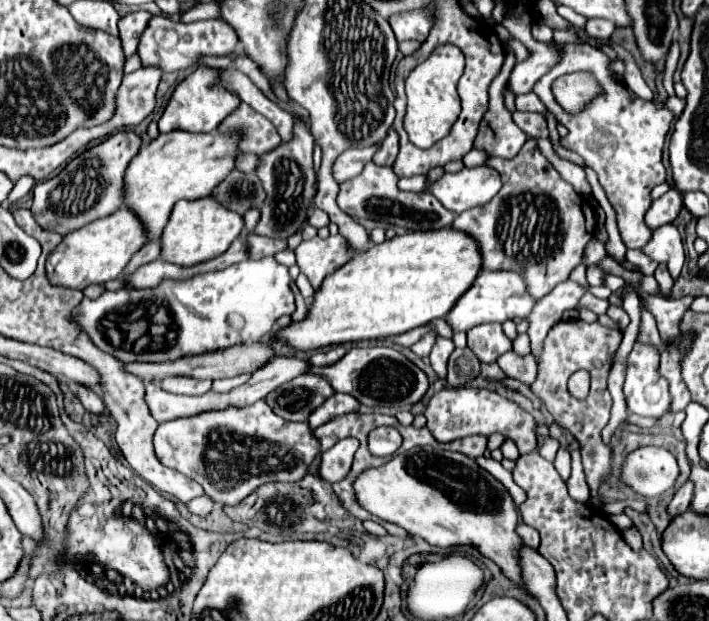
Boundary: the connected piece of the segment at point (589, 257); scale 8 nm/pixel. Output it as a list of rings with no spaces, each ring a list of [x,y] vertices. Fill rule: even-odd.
[[[592,238],[584,250],[582,263],[585,266],[596,264],[605,256],[606,250],[603,243],[595,238]]]

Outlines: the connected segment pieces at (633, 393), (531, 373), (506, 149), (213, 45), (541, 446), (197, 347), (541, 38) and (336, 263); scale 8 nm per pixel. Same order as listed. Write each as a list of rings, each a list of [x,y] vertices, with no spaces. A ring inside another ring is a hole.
[[[638,342],[634,344],[632,352],[626,358],[624,396],[626,396],[626,406],[632,414],[646,418],[662,418],[670,410],[668,382],[658,374],[658,360],[660,360],[658,348],[652,348],[652,344],[638,344]]]
[[[514,350],[498,356],[498,362],[496,362],[502,372],[510,378],[516,378],[524,384],[532,384],[534,382],[534,376],[538,374],[538,368],[536,368],[536,362],[532,358],[532,354],[528,356],[518,356]]]
[[[504,48],[502,72],[498,72],[494,84],[490,84],[488,110],[482,118],[480,132],[474,140],[474,148],[484,152],[488,150],[492,156],[500,158],[514,158],[528,140],[528,136],[514,124],[512,114],[504,105],[503,89],[514,64],[514,52],[510,52],[510,48]]]
[[[164,14],[152,16],[152,20],[146,26],[146,32],[140,38],[138,56],[142,66],[154,66],[162,72],[176,72],[186,70],[188,66],[194,66],[194,60],[200,60],[202,56],[230,56],[238,46],[238,36],[234,34],[234,28],[230,28],[224,20],[202,20],[192,24],[172,22]]]
[[[536,430],[536,434],[538,434],[538,454],[552,462],[552,458],[556,456],[560,448],[560,442],[556,438],[552,438],[552,436],[542,436],[538,430]]]
[[[272,256],[262,260],[242,260],[226,270],[206,272],[192,276],[190,280],[162,280],[158,288],[128,290],[120,288],[116,292],[104,292],[96,300],[82,298],[74,308],[70,320],[74,320],[90,340],[102,348],[102,352],[128,362],[168,362],[180,360],[184,356],[206,354],[208,350],[224,350],[244,342],[260,342],[266,334],[274,330],[280,316],[292,316],[296,310],[292,278],[288,268],[278,264]]]
[[[534,24],[532,26],[532,36],[534,36],[534,40],[538,40],[538,42],[550,42],[552,40],[552,28],[550,26],[546,26],[546,24]]]
[[[318,236],[312,240],[302,240],[294,254],[296,264],[306,274],[314,290],[320,288],[322,280],[334,272],[334,268],[340,268],[352,256],[342,236],[330,236],[328,240],[318,240]]]

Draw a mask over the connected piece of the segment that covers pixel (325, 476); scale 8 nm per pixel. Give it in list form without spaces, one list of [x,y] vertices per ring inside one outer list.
[[[354,438],[340,440],[334,448],[330,448],[328,452],[322,454],[318,476],[330,484],[342,480],[350,472],[356,448],[358,448],[358,440],[354,440]]]

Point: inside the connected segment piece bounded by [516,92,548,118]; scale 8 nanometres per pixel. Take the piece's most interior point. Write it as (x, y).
(531, 102)

